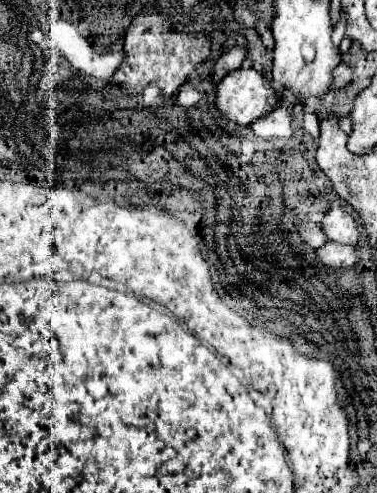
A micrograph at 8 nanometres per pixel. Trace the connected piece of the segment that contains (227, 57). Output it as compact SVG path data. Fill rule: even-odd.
M239 47L223 53L213 67L213 85L217 85L227 73L241 69L243 59L245 59L245 49L239 49Z

